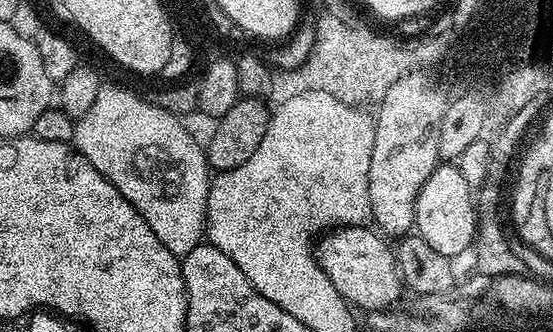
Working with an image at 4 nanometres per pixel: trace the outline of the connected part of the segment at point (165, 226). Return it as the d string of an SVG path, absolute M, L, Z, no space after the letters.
M103 85L96 93L96 101L88 113L74 125L73 146L115 189L123 195L148 221L152 233L173 255L185 257L204 239L206 229L206 202L210 196L212 168L205 155L199 155L198 147L190 136L171 119L171 112L147 107L141 94L133 95L122 87Z

